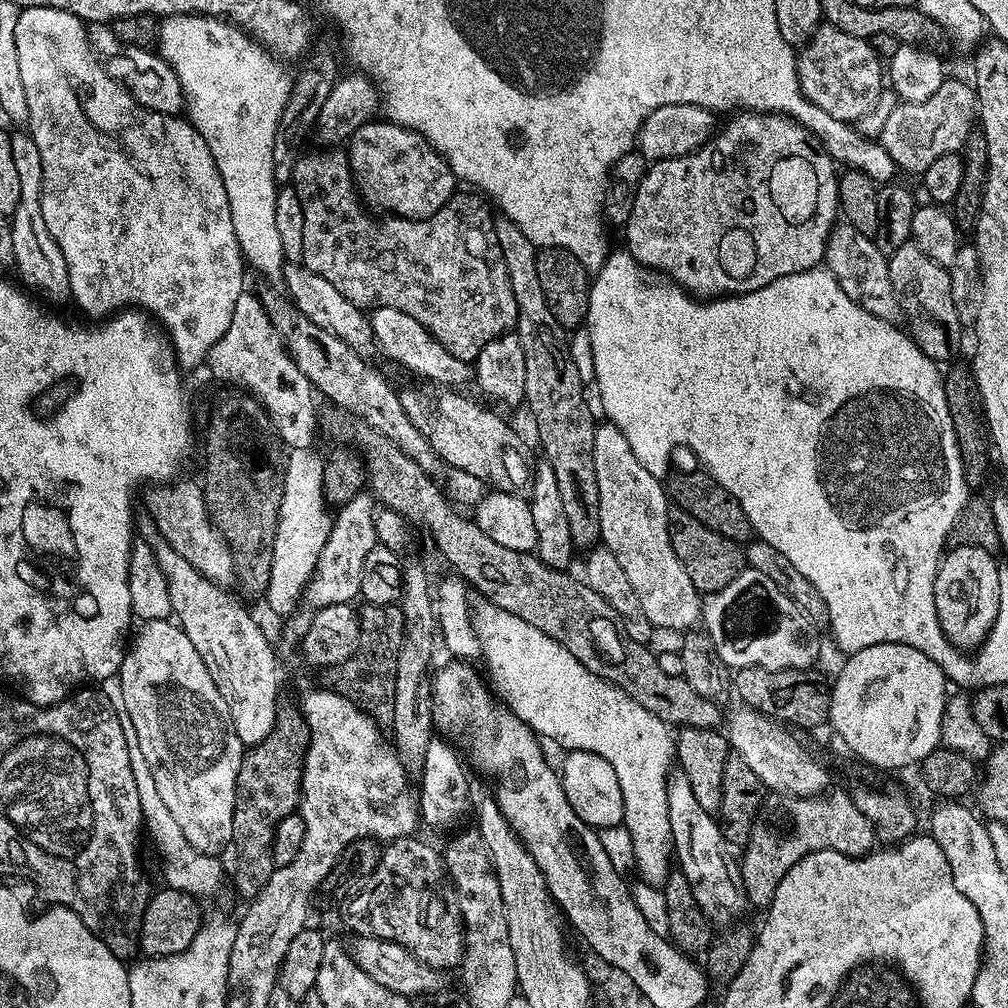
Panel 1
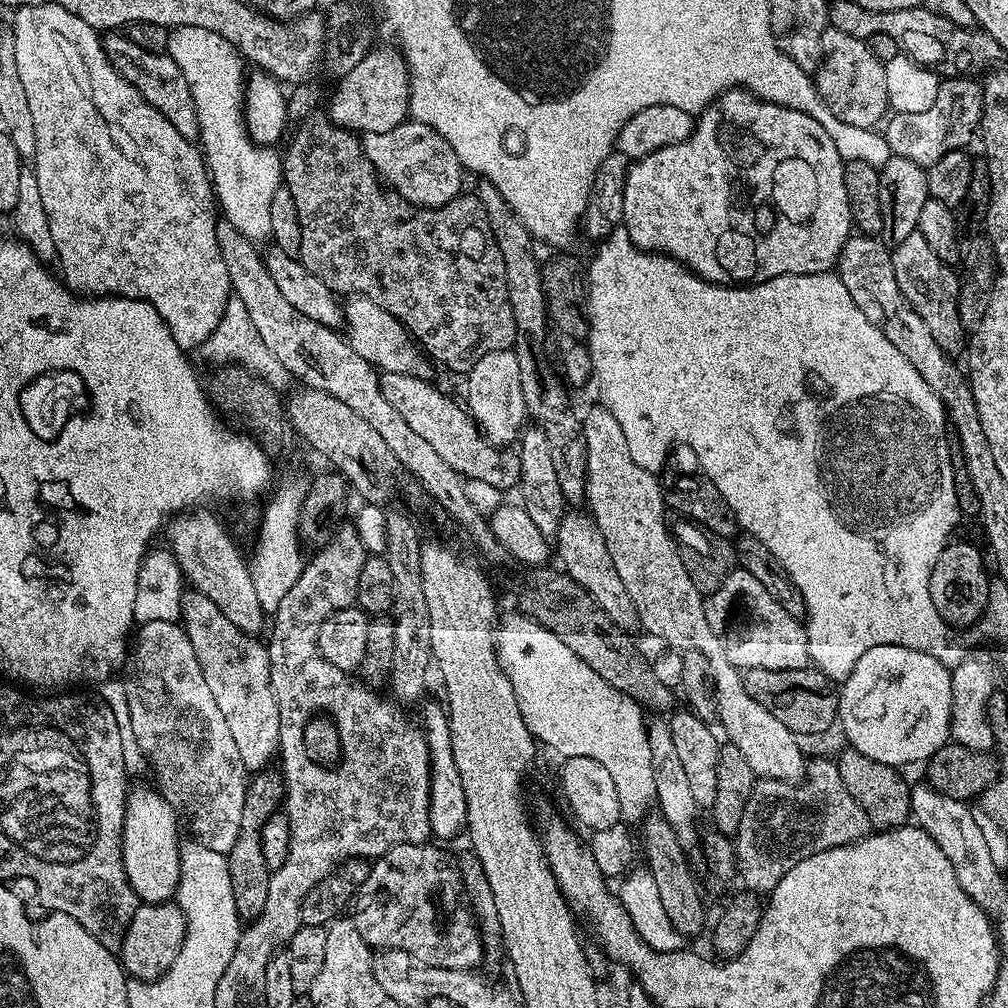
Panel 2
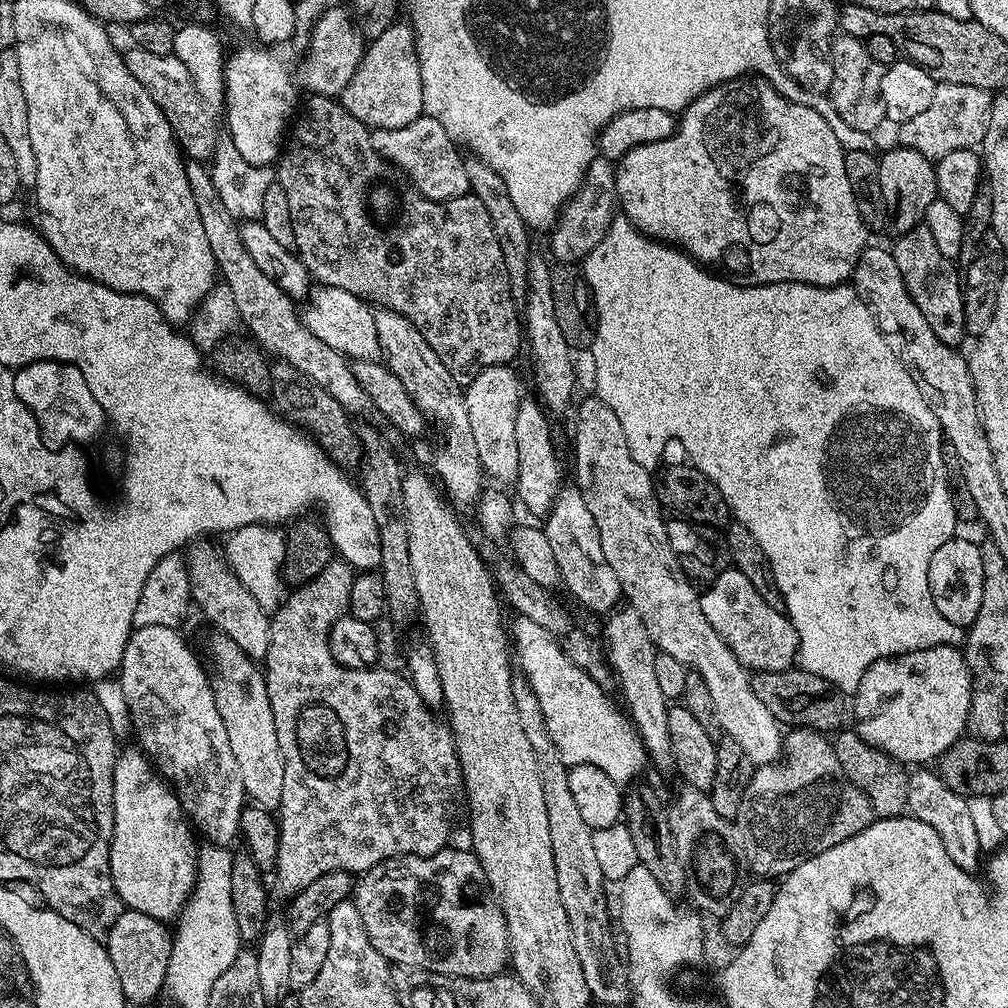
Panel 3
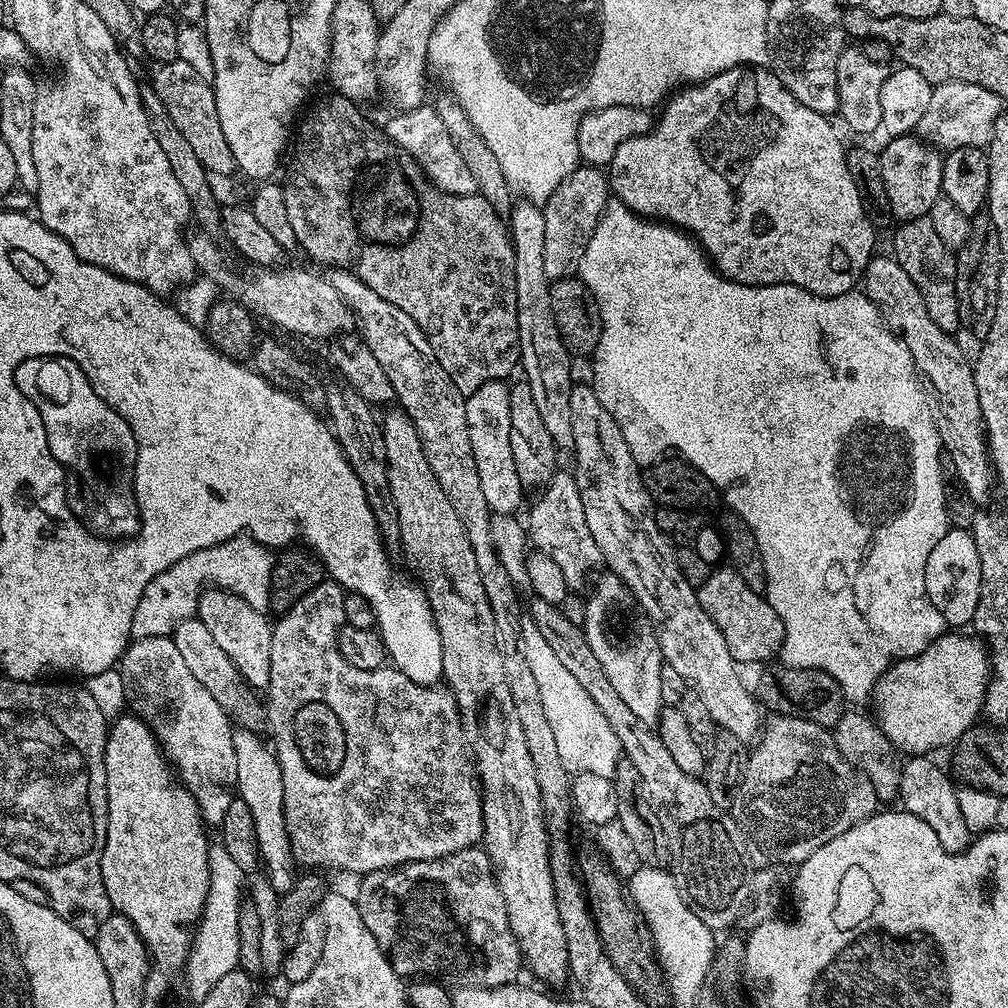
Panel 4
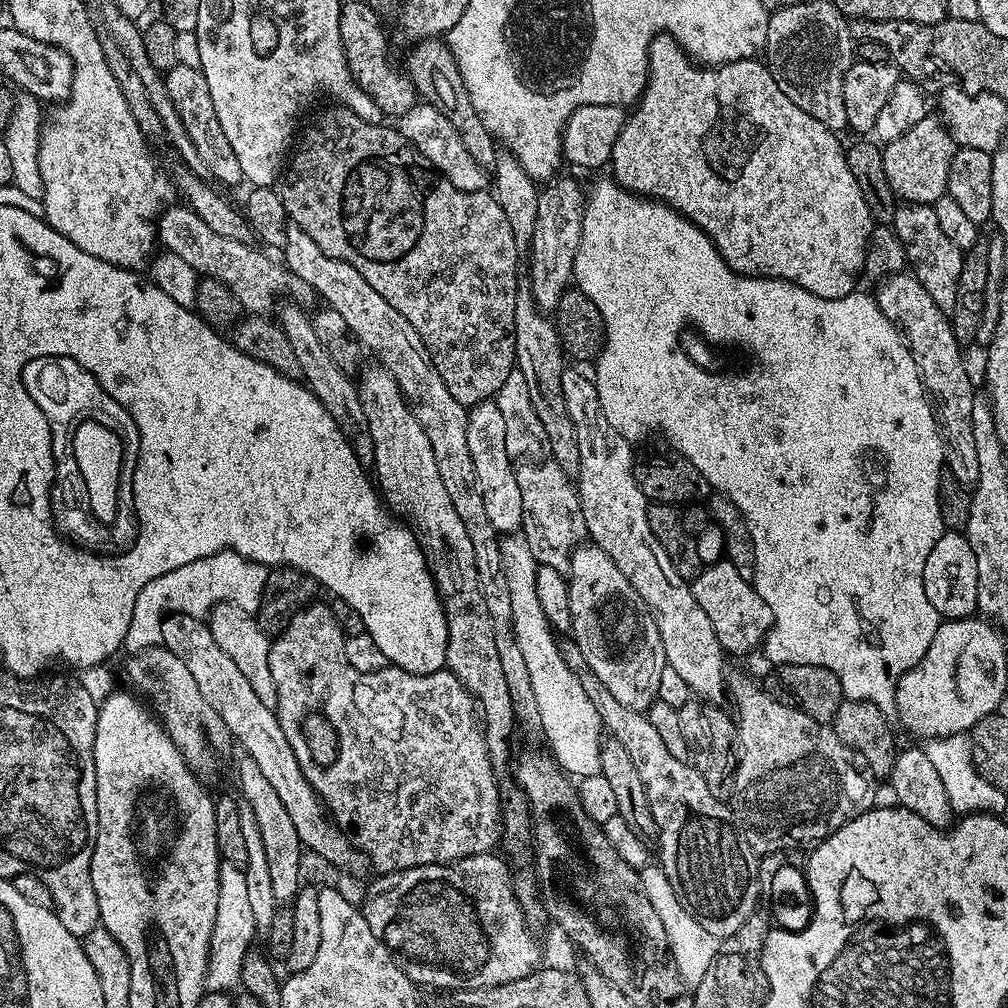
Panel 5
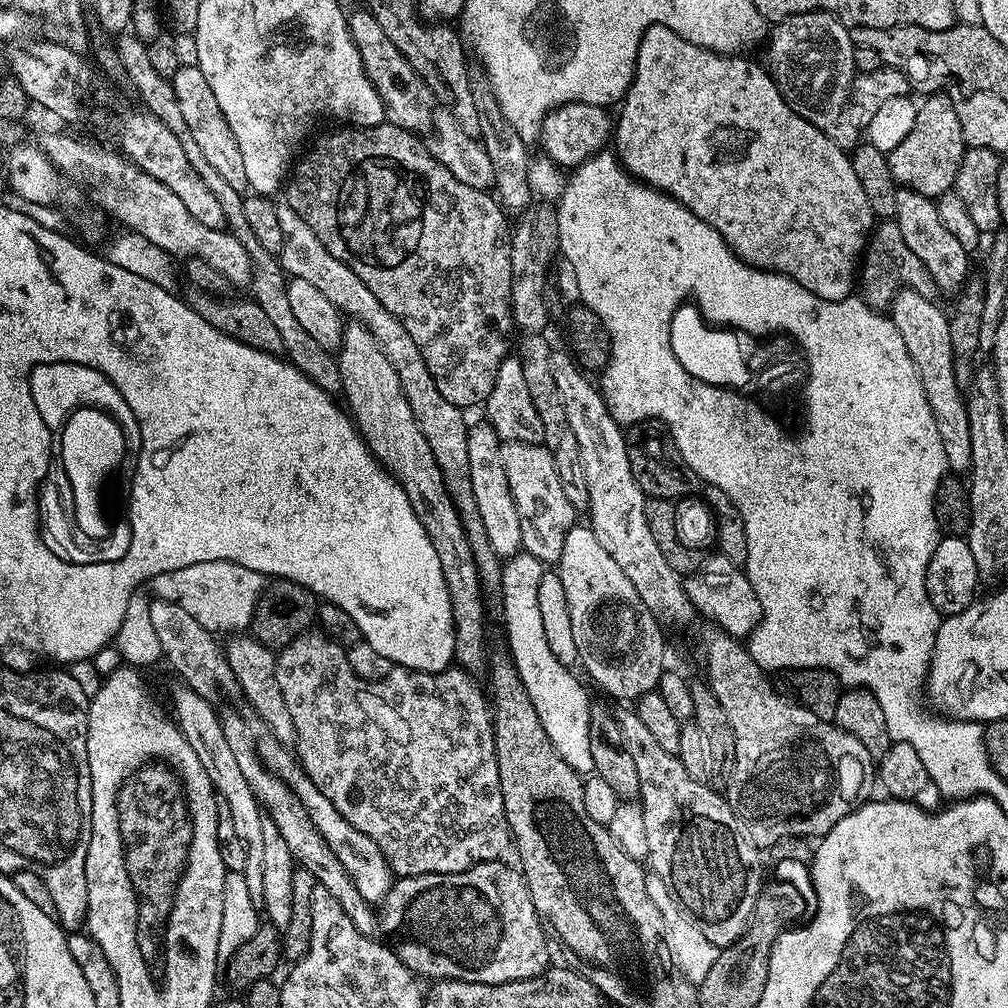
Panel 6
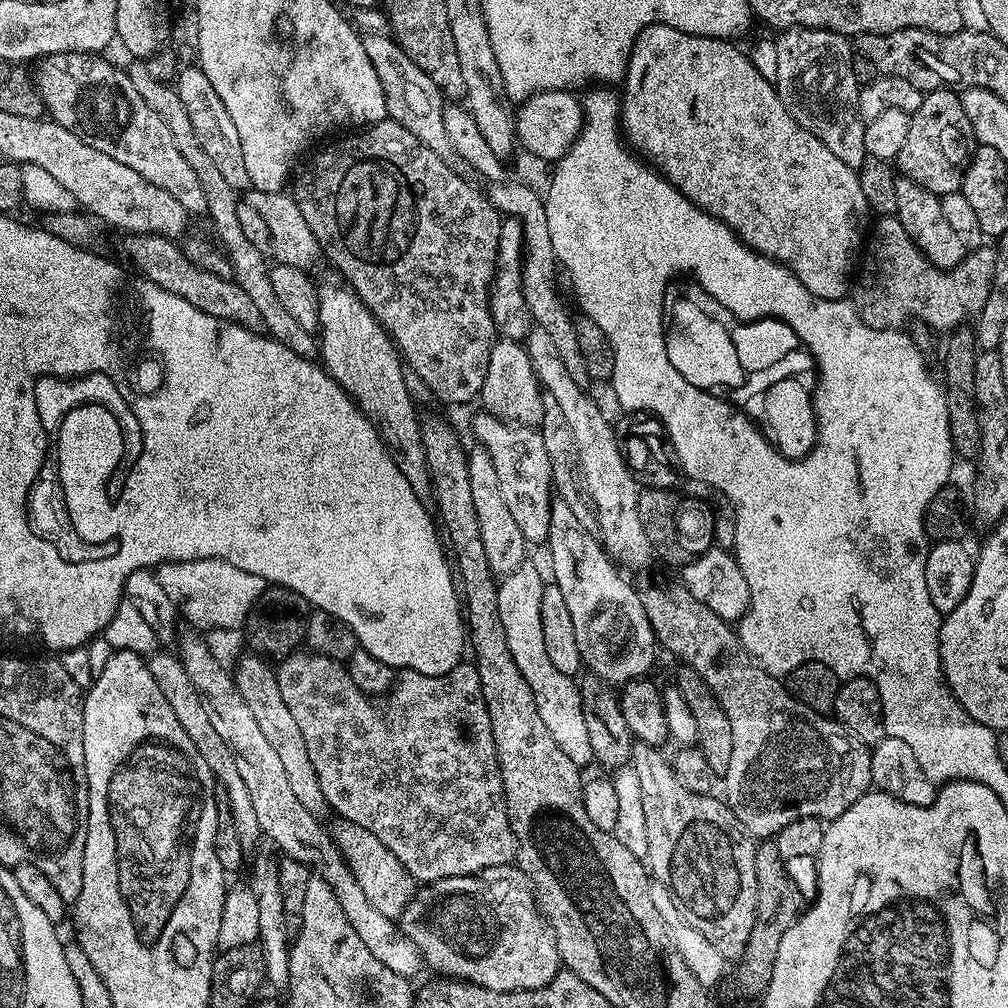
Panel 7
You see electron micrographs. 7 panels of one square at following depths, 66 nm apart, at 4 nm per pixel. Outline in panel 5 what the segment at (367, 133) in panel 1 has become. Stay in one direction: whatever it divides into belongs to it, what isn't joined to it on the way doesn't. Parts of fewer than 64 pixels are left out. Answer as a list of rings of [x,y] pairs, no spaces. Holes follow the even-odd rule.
[[[418,102],[406,114],[398,118],[398,127],[403,136],[431,162],[433,168],[442,173],[458,190],[467,192],[483,192],[489,187],[490,176],[486,173],[485,165],[470,155],[462,138],[458,138],[458,130],[454,130],[450,118],[442,114],[433,104]]]

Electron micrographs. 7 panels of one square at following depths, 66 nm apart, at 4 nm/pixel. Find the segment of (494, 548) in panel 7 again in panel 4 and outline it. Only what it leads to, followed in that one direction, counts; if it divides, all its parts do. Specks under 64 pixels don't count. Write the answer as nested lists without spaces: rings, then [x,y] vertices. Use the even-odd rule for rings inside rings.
[[[491,380],[478,386],[474,394],[466,397],[466,426],[470,430],[470,450],[474,450],[474,462],[478,466],[478,478],[482,495],[493,513],[512,514],[524,500],[526,489],[518,478],[514,466],[514,454],[510,451],[510,396],[509,385],[503,380]]]

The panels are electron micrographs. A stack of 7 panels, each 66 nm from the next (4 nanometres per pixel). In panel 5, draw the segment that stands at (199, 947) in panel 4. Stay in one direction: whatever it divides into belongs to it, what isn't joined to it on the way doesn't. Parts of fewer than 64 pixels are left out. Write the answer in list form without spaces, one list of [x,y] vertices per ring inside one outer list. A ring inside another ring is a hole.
[[[221,863],[220,869],[218,870],[218,912],[214,914],[214,930],[210,934],[210,950],[208,951],[208,973],[204,979],[204,986],[208,992],[223,992],[225,990],[231,989],[231,984],[234,986],[240,984],[240,975],[242,974],[242,962],[246,958],[249,948],[253,947],[254,941],[252,939],[257,939],[258,933],[256,931],[256,919],[252,913],[250,907],[250,901],[248,901],[247,887],[246,887],[246,874],[243,868],[238,866],[230,866],[229,864]]]

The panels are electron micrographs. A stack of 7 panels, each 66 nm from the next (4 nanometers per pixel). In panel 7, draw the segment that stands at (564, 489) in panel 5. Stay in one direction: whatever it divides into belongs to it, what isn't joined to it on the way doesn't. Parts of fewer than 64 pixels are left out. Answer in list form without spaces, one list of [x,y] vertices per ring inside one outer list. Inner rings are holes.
[[[480,410],[472,420],[472,432],[480,439],[479,447],[490,454],[494,462],[494,471],[498,474],[498,486],[502,490],[502,499],[510,509],[518,530],[522,530],[529,545],[543,545],[548,538],[550,510],[554,499],[550,457],[546,454],[546,442],[536,428],[525,428],[522,424],[509,424],[497,416]]]

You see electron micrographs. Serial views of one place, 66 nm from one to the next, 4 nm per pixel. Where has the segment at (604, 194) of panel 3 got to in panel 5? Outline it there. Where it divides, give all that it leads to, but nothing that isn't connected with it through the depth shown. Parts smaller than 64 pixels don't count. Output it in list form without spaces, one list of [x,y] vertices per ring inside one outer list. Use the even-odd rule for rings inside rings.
[[[553,179],[541,191],[538,198],[538,222],[530,245],[533,260],[530,287],[532,295],[536,298],[536,305],[545,314],[555,313],[562,294],[568,291],[573,283],[572,271],[578,254],[578,242],[582,238],[584,221],[585,189],[580,189],[580,184],[576,180],[560,179]]]

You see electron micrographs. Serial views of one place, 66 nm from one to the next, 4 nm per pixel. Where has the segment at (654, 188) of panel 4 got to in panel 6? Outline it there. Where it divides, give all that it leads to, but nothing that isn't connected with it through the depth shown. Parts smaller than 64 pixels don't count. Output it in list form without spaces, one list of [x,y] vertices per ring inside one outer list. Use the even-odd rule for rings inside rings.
[[[665,24],[650,26],[642,34],[642,42],[638,46],[638,58],[632,85],[619,105],[620,117],[614,120],[614,151],[617,160],[623,164],[630,175],[636,177],[641,184],[648,184],[659,192],[672,196],[682,206],[690,209],[702,222],[714,226],[718,234],[730,246],[730,250],[739,260],[745,260],[752,268],[761,268],[764,272],[780,272],[788,276],[798,286],[810,290],[823,300],[844,300],[853,295],[854,281],[858,276],[858,265],[862,253],[868,243],[868,237],[874,227],[874,217],[870,210],[870,202],[866,202],[866,194],[854,174],[849,153],[840,148],[818,126],[810,126],[806,118],[802,118],[784,100],[775,79],[767,71],[764,72],[744,54],[725,54],[714,52],[711,48],[694,46],[682,34],[670,30]]]

